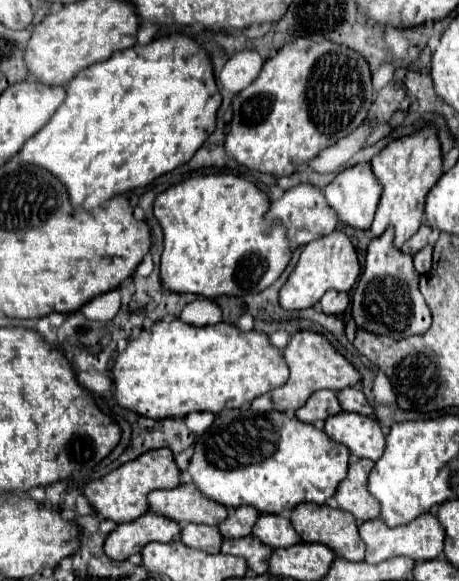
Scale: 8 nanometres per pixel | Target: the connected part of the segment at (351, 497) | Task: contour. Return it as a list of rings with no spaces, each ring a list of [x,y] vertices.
[[[355,460],[349,466],[349,474],[343,480],[343,486],[339,486],[335,494],[337,506],[345,512],[351,512],[359,522],[379,518],[379,502],[375,502],[375,498],[371,498],[367,490],[371,468],[371,460]]]

